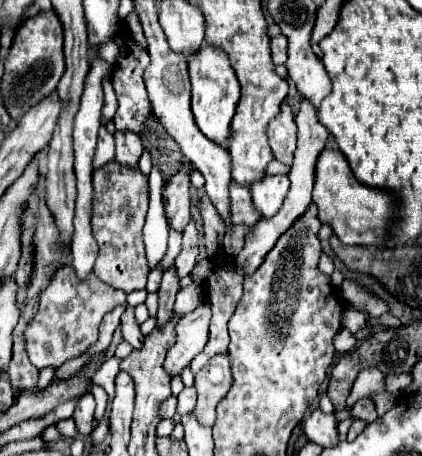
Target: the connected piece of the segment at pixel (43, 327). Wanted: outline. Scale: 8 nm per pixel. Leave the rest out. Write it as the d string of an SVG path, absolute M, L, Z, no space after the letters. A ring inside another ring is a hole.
M65 267L57 271L39 299L39 313L25 329L25 345L31 363L37 369L49 365L59 367L65 361L85 353L99 337L101 319L117 305L123 305L125 297L127 297L125 291L101 283L95 275L89 275L89 279L79 281L73 267Z

